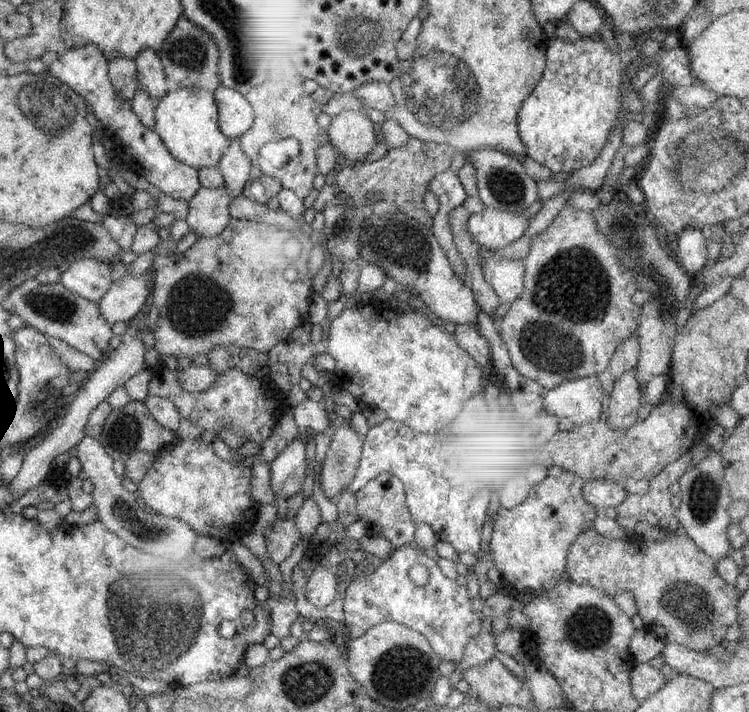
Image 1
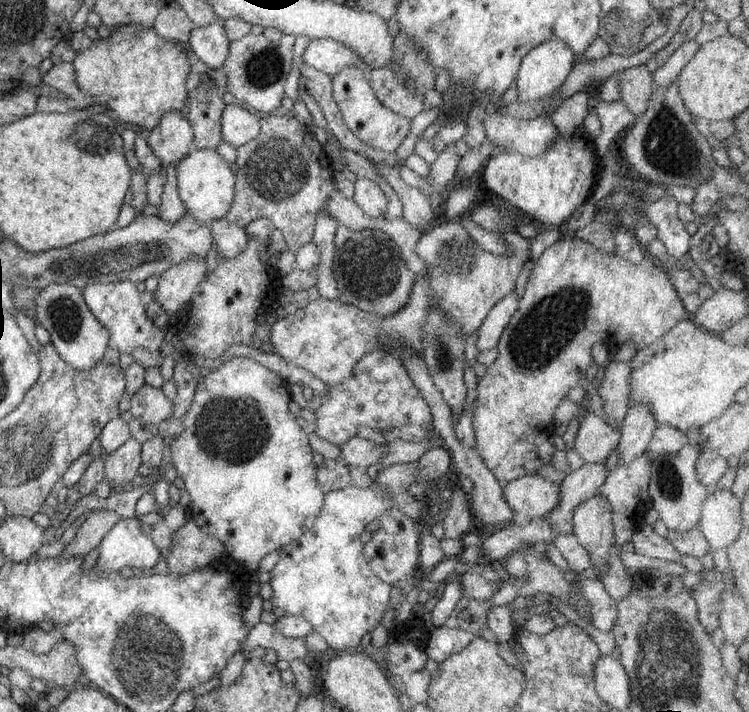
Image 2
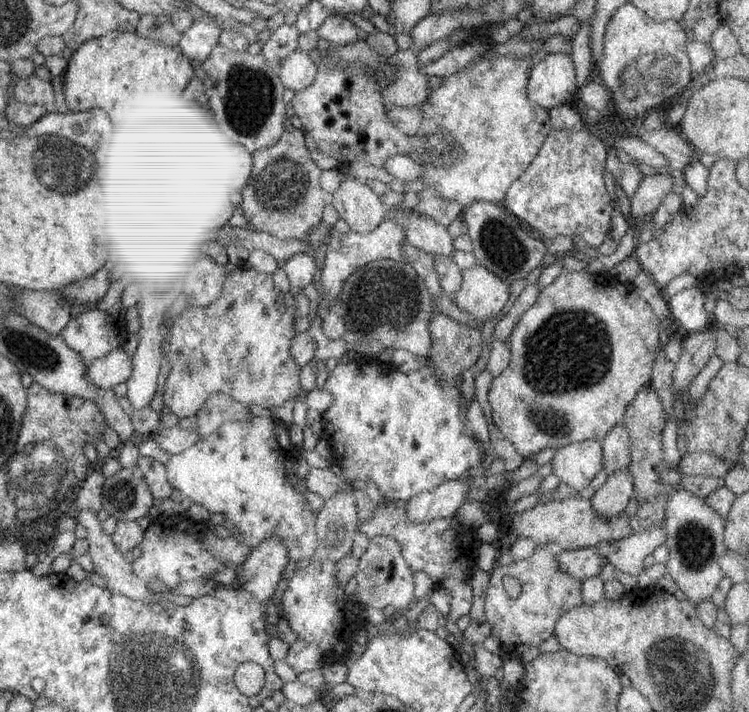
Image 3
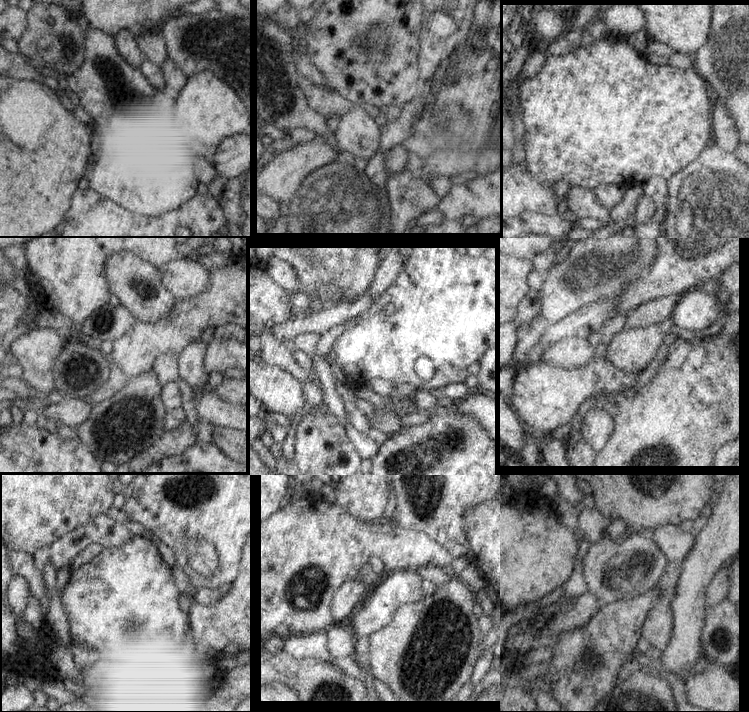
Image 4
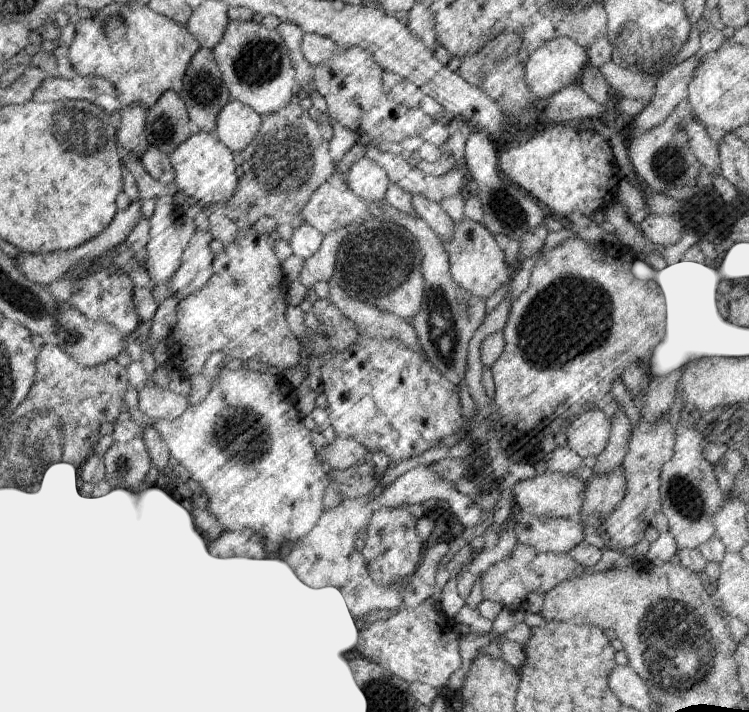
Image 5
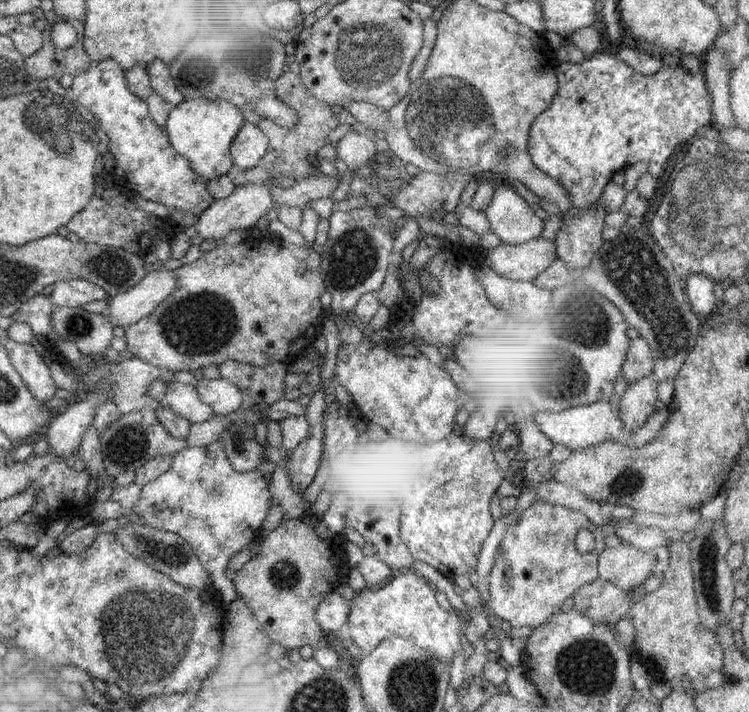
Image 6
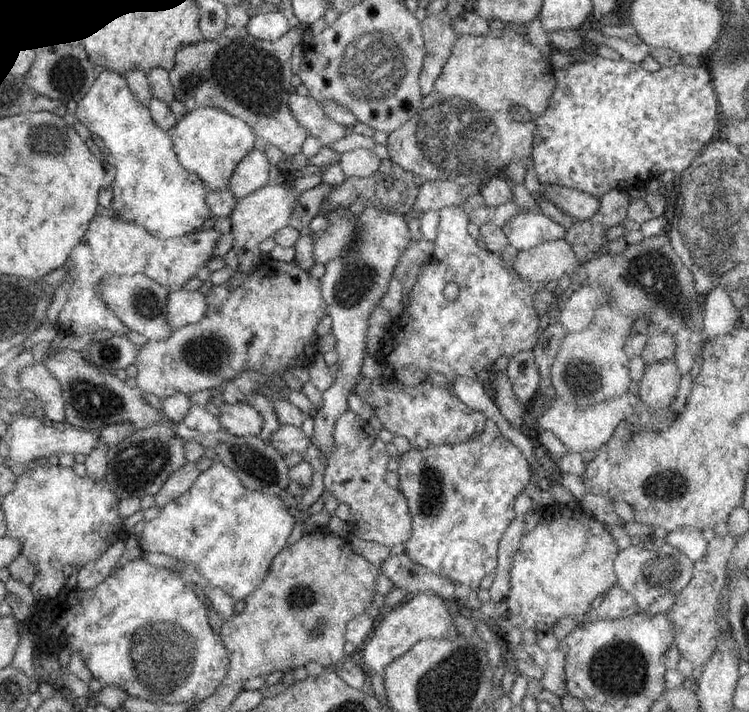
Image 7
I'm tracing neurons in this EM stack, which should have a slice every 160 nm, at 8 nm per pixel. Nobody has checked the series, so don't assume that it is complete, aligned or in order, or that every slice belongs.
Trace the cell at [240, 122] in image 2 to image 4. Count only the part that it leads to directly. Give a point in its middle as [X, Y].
[234, 156]

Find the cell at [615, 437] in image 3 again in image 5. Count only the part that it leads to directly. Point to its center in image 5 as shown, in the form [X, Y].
[617, 448]

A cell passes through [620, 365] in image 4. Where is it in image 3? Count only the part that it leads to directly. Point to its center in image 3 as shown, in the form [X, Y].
[610, 502]

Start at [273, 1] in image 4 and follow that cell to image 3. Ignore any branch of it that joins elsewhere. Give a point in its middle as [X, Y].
[298, 71]

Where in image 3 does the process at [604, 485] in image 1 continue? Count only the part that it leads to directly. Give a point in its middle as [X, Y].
[584, 564]

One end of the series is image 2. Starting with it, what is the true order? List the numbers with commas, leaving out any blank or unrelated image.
2, 5, 3, 1, 6, 7, 4

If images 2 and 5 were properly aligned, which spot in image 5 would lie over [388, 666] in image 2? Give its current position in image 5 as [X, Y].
[384, 675]

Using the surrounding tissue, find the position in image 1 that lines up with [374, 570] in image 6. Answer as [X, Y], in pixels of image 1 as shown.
[374, 545]

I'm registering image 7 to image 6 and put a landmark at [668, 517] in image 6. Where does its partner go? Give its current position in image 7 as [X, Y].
[688, 521]

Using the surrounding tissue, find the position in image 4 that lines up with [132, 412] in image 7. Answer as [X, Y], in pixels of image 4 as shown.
[111, 384]

